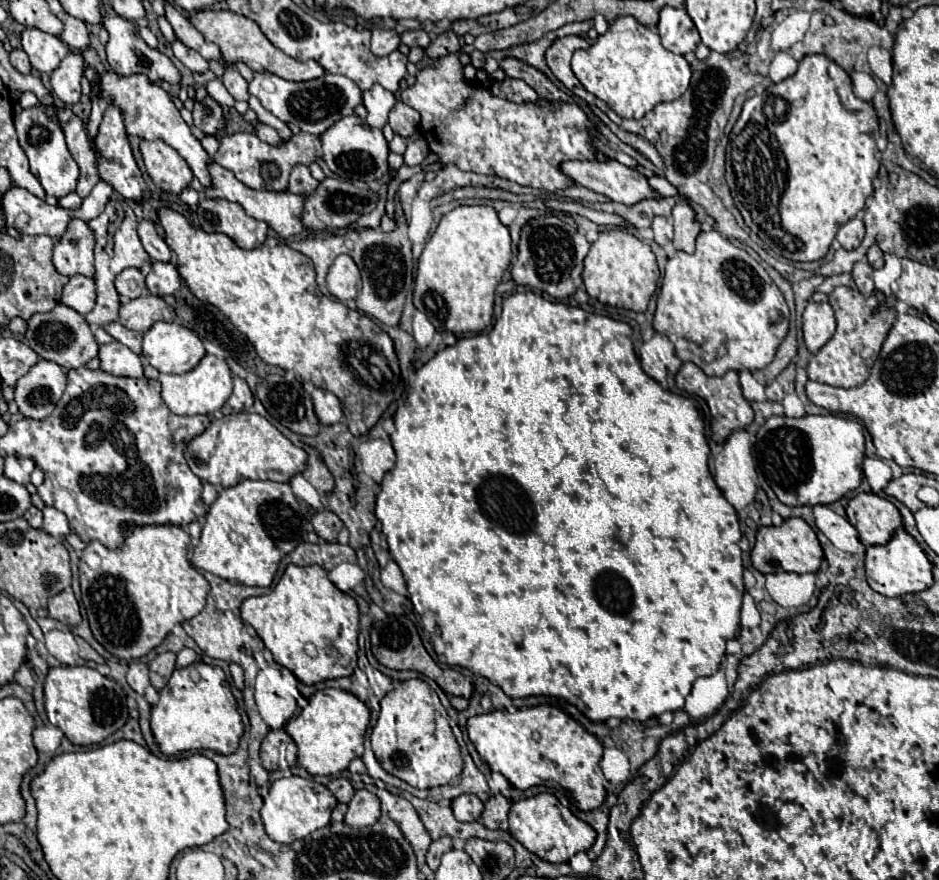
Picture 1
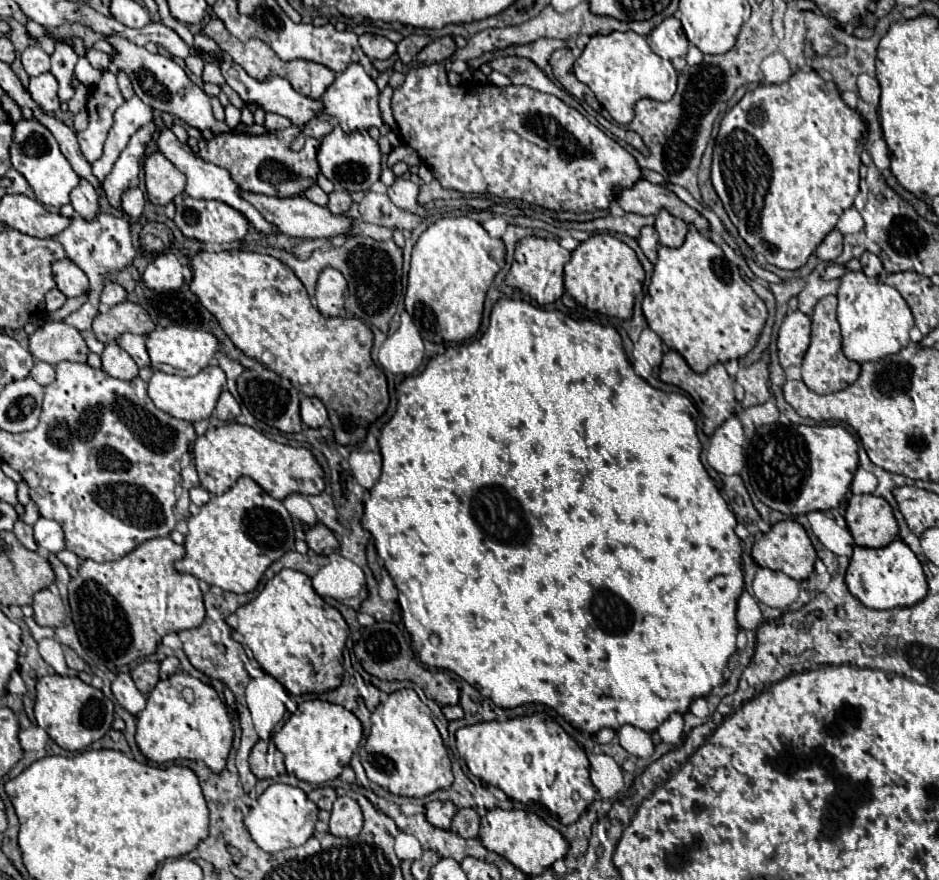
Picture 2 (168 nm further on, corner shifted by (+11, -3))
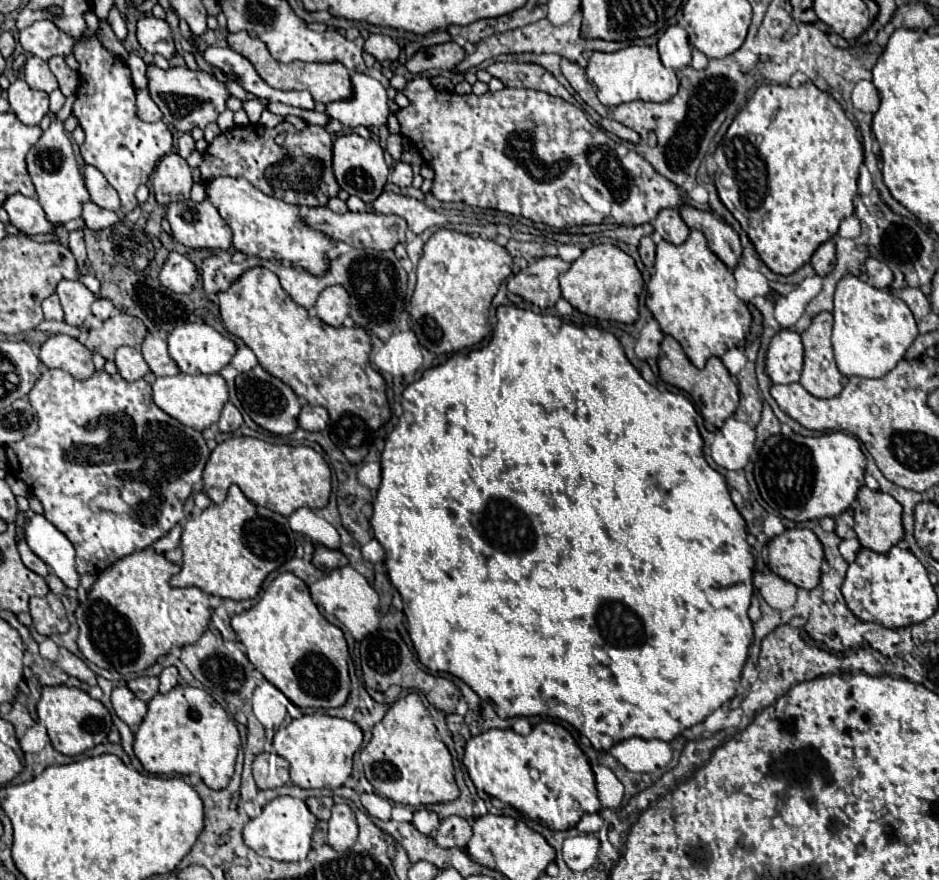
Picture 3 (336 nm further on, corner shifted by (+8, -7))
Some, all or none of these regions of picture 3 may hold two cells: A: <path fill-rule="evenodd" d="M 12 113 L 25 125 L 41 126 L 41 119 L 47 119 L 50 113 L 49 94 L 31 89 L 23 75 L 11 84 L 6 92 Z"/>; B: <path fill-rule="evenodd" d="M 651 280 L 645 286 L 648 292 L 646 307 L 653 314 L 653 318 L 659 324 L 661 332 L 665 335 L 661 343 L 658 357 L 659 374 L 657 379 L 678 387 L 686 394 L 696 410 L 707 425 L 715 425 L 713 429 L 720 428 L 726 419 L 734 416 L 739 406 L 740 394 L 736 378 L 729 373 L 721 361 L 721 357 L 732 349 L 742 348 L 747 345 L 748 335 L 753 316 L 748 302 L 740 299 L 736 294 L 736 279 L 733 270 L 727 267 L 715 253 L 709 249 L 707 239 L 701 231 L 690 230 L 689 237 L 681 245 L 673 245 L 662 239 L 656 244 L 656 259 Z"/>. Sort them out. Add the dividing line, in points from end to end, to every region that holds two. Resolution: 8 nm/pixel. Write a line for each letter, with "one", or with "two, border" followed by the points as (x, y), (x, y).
A: one
B: two, border (665, 335), (672, 336), (687, 358), (699, 368), (713, 356), (719, 358)

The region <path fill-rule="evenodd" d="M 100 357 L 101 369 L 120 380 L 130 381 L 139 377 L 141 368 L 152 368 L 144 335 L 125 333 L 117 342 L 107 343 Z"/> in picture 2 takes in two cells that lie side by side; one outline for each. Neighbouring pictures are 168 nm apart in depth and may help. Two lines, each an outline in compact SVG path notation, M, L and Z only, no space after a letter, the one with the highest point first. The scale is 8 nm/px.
M125 333L125 335L121 335L120 339L117 339L117 343L119 347L122 347L123 351L130 354L138 368L152 368L151 359L146 348L146 336Z
M111 341L111 343L107 343L100 357L102 358L101 369L110 377L125 381L139 377L141 368L138 368L130 354L123 351L117 342Z

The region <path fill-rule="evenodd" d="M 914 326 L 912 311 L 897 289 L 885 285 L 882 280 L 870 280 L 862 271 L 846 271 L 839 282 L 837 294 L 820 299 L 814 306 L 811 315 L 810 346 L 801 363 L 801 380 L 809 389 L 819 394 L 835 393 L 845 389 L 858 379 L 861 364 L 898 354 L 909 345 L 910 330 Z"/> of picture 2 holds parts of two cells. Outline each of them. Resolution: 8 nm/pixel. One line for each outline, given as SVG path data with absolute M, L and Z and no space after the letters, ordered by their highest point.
M846 271L835 297L842 353L850 361L859 364L878 361L898 354L910 344L910 330L915 326L915 319L908 303L894 287L885 285L882 280L870 280L862 271Z
M828 295L828 297L820 299L814 306L813 315L811 315L810 346L801 367L801 380L809 389L819 394L835 393L835 391L845 389L858 379L861 364L850 361L842 353L835 295Z

